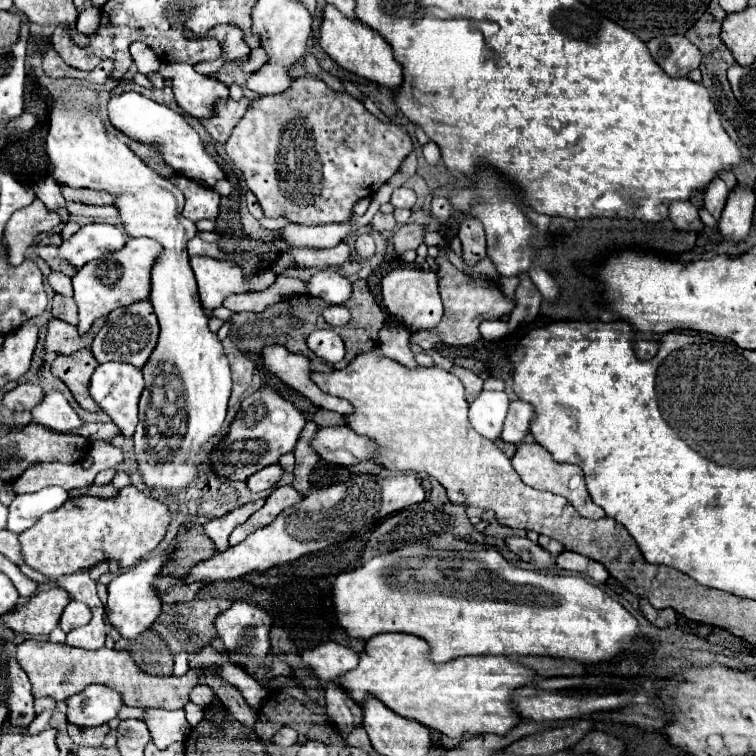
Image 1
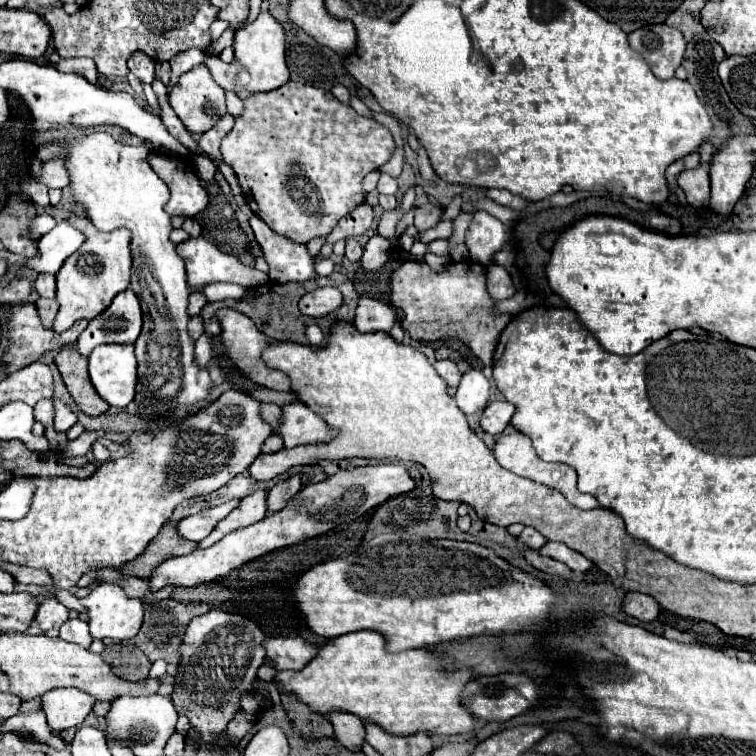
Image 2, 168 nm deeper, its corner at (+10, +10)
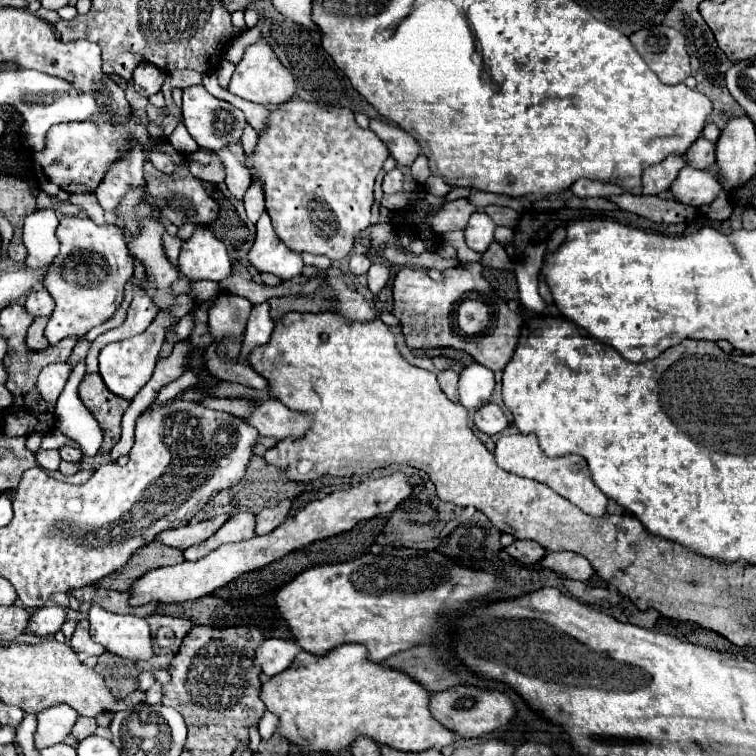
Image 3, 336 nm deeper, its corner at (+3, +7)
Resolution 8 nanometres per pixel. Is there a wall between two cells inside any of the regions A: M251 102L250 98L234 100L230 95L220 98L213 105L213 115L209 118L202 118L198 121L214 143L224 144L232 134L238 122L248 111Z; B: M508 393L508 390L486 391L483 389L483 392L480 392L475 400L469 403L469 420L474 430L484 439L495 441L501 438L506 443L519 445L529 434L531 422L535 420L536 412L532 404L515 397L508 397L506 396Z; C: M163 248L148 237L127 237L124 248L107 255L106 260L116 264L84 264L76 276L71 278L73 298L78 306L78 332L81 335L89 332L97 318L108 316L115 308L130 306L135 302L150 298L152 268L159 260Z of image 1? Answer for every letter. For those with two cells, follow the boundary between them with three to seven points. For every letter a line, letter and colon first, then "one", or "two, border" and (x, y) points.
A: one
B: two, border (512, 398), (503, 421), (500, 437)
C: one

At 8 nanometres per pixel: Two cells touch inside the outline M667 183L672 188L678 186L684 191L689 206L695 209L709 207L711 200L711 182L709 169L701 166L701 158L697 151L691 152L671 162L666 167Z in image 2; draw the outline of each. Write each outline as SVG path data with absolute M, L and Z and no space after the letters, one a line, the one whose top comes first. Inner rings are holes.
M697 151L691 152L684 156L684 158L679 158L678 160L671 162L670 166L666 167L665 176L667 183L672 186L672 188L678 188L678 183L676 182L676 176L680 174L683 170L689 170L696 168L701 165L701 158Z
M698 166L683 170L676 176L678 186L684 191L689 206L695 209L709 207L711 200L711 182L709 169Z

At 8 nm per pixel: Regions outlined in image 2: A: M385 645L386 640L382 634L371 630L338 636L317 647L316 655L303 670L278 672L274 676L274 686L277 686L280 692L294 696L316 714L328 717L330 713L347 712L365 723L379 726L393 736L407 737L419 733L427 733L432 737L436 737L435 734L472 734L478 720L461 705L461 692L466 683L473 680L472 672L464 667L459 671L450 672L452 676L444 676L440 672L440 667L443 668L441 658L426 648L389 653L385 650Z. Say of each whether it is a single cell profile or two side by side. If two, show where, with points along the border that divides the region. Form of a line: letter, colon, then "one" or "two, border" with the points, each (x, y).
A: one

